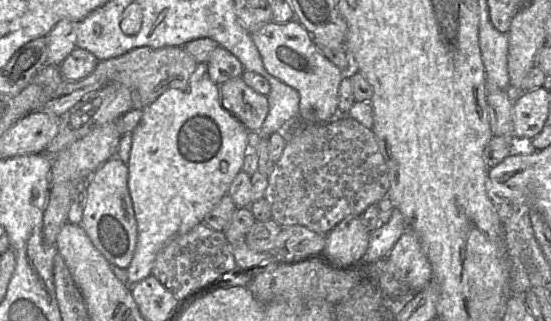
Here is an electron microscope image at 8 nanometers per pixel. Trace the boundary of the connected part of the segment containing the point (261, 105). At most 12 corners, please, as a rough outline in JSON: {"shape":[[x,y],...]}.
{"shape":[[242,77],[219,85],[220,101],[249,132],[267,116],[267,96]]}

